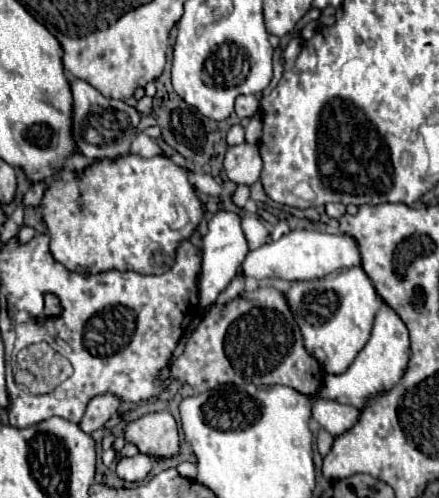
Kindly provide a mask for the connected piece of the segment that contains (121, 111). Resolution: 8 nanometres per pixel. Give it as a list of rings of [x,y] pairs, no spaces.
[[[75,78],[71,82],[73,90],[73,138],[77,142],[79,154],[95,160],[115,160],[129,154],[129,146],[135,138],[135,130],[141,122],[137,108],[125,104],[123,100],[111,100],[99,94],[91,84]]]

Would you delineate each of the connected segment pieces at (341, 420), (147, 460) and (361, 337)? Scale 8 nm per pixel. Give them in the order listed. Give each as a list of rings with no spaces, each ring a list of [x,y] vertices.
[[[317,398],[315,406],[313,406],[313,418],[331,436],[339,436],[339,434],[347,432],[359,420],[359,414],[361,414],[361,410],[357,410],[355,406],[339,404],[339,402],[325,400],[325,398]]]
[[[147,454],[121,458],[117,464],[117,474],[119,474],[119,478],[123,478],[127,482],[137,482],[137,480],[143,480],[151,472],[153,464],[155,464],[155,458],[151,458]]]
[[[361,266],[311,282],[295,282],[285,296],[301,328],[307,352],[319,360],[326,374],[341,374],[349,368],[359,350],[367,344],[373,318],[383,304]]]

